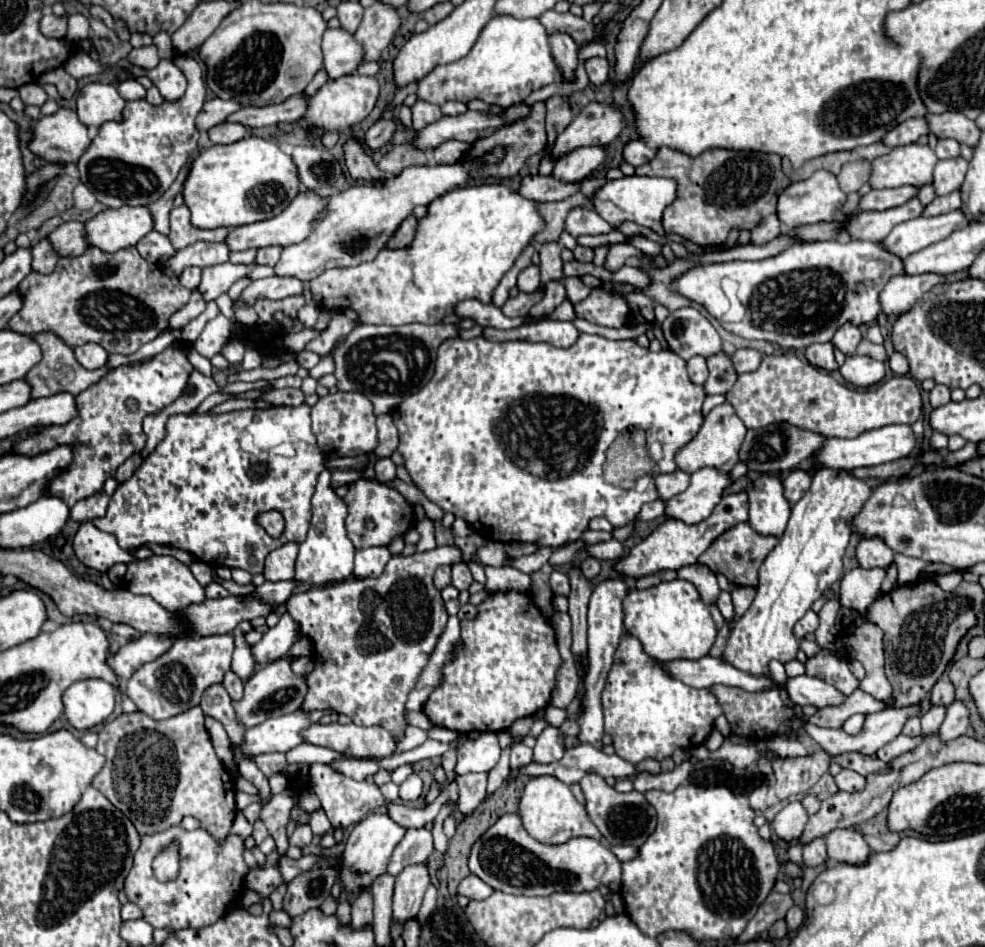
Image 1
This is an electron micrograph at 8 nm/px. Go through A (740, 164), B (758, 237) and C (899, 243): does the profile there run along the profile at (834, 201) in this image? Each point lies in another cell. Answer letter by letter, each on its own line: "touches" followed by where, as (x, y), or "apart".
A: touches (779, 195)
B: touches (779, 222)
C: apart

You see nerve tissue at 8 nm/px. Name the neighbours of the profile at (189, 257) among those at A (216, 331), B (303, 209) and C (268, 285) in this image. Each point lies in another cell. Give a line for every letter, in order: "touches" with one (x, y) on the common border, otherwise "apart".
A: apart
B: touches (226, 246)
C: apart

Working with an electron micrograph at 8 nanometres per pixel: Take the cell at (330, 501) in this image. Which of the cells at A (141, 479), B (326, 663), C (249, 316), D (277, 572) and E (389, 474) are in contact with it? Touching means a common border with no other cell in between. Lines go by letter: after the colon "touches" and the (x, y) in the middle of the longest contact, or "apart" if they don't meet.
A: touches (311, 506)
B: touches (332, 582)
C: apart
D: touches (295, 561)
E: apart

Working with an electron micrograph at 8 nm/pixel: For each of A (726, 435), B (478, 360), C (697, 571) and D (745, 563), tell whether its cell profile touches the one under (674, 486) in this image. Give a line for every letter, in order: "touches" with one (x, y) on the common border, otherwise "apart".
A: touches (683, 470)
B: touches (668, 472)
C: apart
D: apart

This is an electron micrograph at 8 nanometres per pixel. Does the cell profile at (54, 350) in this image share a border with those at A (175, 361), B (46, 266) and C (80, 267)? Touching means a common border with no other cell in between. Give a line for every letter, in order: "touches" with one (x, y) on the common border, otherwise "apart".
A: touches (95, 382)
B: apart
C: touches (56, 335)

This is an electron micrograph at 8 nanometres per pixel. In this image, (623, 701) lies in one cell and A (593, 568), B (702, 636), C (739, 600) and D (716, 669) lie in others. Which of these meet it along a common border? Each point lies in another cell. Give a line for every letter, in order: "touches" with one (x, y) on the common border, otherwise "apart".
A: apart
B: touches (642, 647)
C: apart
D: touches (679, 679)

